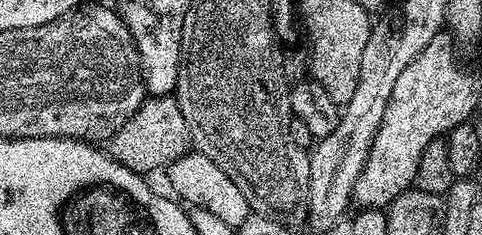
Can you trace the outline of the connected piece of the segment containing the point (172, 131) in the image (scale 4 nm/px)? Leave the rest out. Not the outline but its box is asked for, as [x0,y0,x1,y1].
[108,95,192,176]

